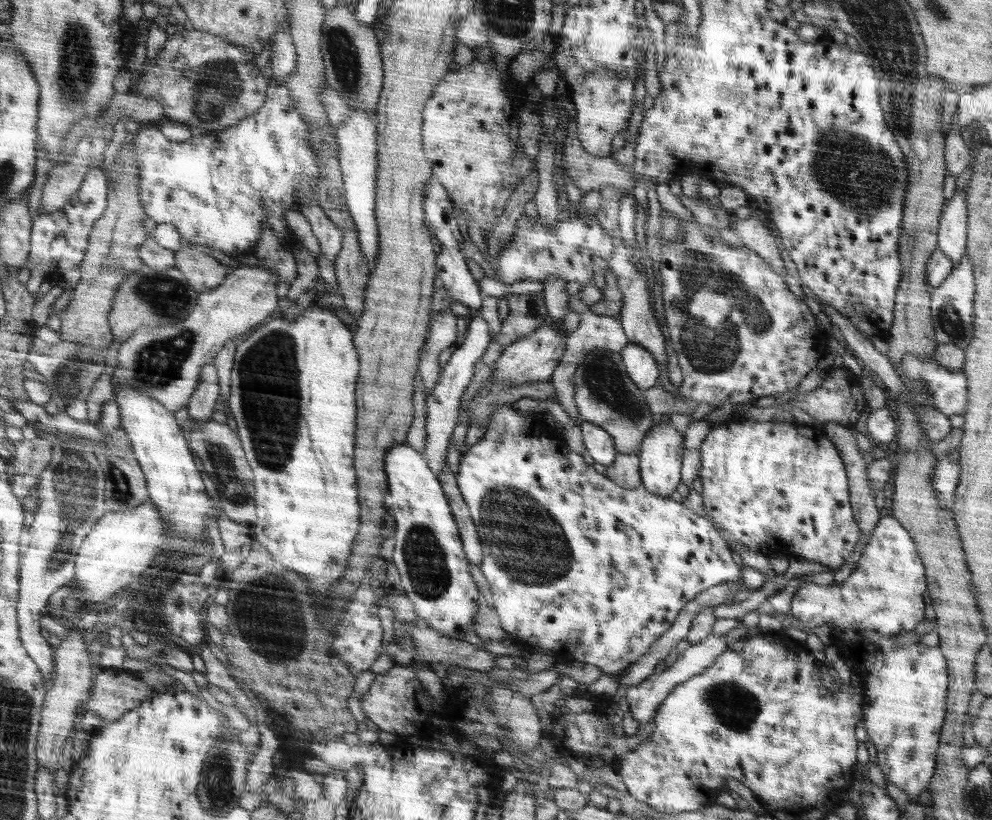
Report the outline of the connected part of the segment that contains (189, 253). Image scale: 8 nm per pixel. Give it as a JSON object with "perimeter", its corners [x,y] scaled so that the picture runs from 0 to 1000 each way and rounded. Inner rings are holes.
{"perimeter":[[[182,300],[178,306],[178,326],[186,332],[196,351],[203,357],[220,351],[231,339],[230,324],[206,309],[203,300]]]}

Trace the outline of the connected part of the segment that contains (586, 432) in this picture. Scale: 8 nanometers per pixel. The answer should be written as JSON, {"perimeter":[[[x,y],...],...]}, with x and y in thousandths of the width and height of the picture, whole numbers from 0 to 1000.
{"perimeter":[[[588,513],[584,521],[593,554],[604,566],[611,570],[616,567],[623,554],[620,549],[618,532],[602,517],[593,513]]]}

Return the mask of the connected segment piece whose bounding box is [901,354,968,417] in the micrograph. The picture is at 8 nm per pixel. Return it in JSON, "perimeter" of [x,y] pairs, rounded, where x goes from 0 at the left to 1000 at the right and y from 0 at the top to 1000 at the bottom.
{"perimeter":[[[914,432],[908,439],[908,450],[918,461],[927,465],[941,488],[940,495],[955,509],[972,506],[975,501],[975,461],[970,451],[961,452],[948,446],[940,438],[928,439]]]}

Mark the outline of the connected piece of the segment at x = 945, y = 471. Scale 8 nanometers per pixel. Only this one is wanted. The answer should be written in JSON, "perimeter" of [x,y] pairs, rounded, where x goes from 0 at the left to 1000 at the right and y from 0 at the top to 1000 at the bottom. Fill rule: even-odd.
{"perimeter":[[[958,554],[948,559],[946,568],[943,568],[939,588],[945,598],[950,621],[956,621],[962,627],[963,598],[967,591],[969,568],[966,562],[958,560]]]}

